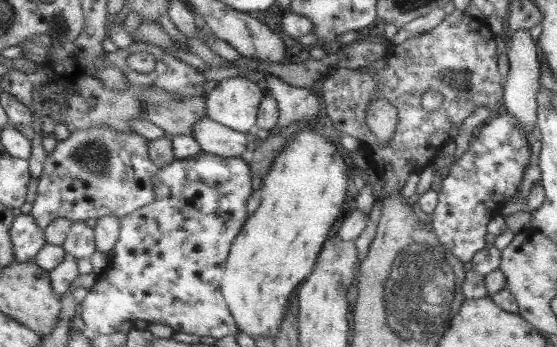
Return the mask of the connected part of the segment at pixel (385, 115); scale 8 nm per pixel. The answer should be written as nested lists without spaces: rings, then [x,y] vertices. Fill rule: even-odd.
[[[375,99],[367,107],[365,121],[367,126],[371,128],[371,132],[379,138],[379,142],[383,146],[387,146],[389,140],[393,138],[393,132],[398,122],[397,110],[387,99]]]

